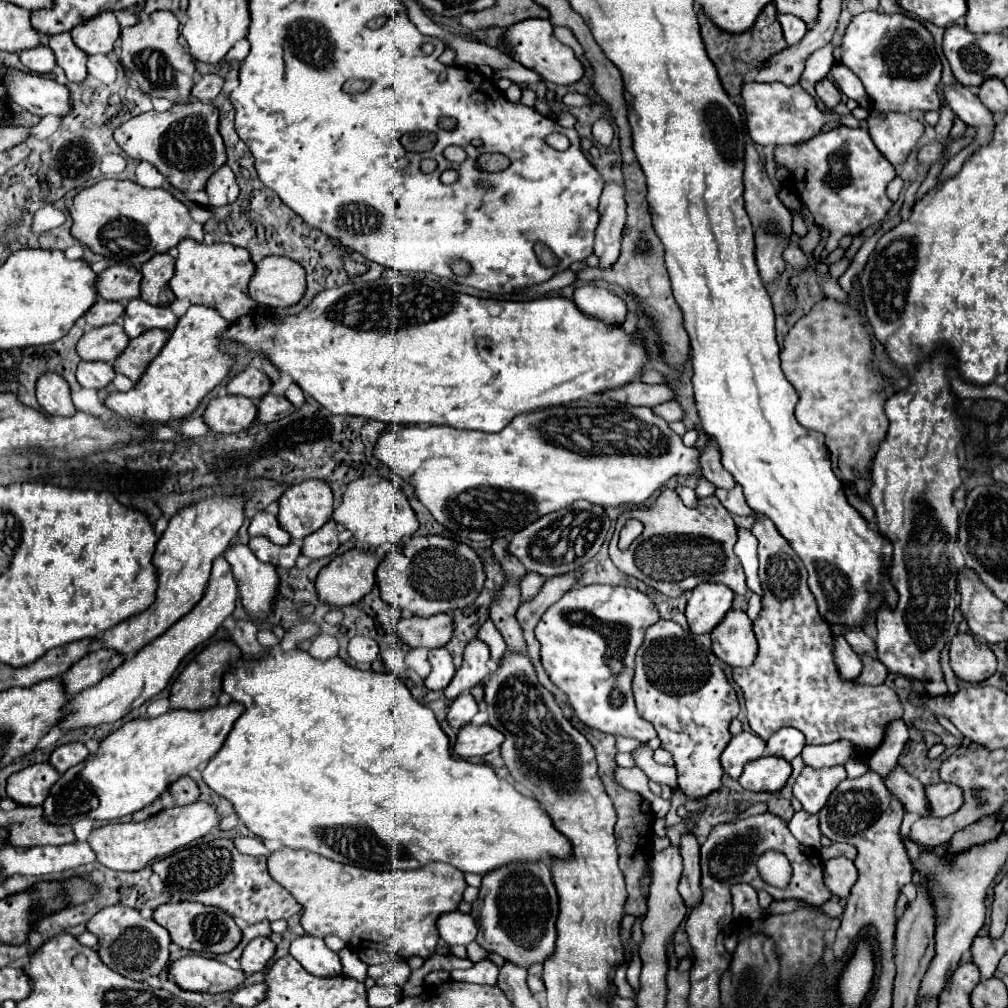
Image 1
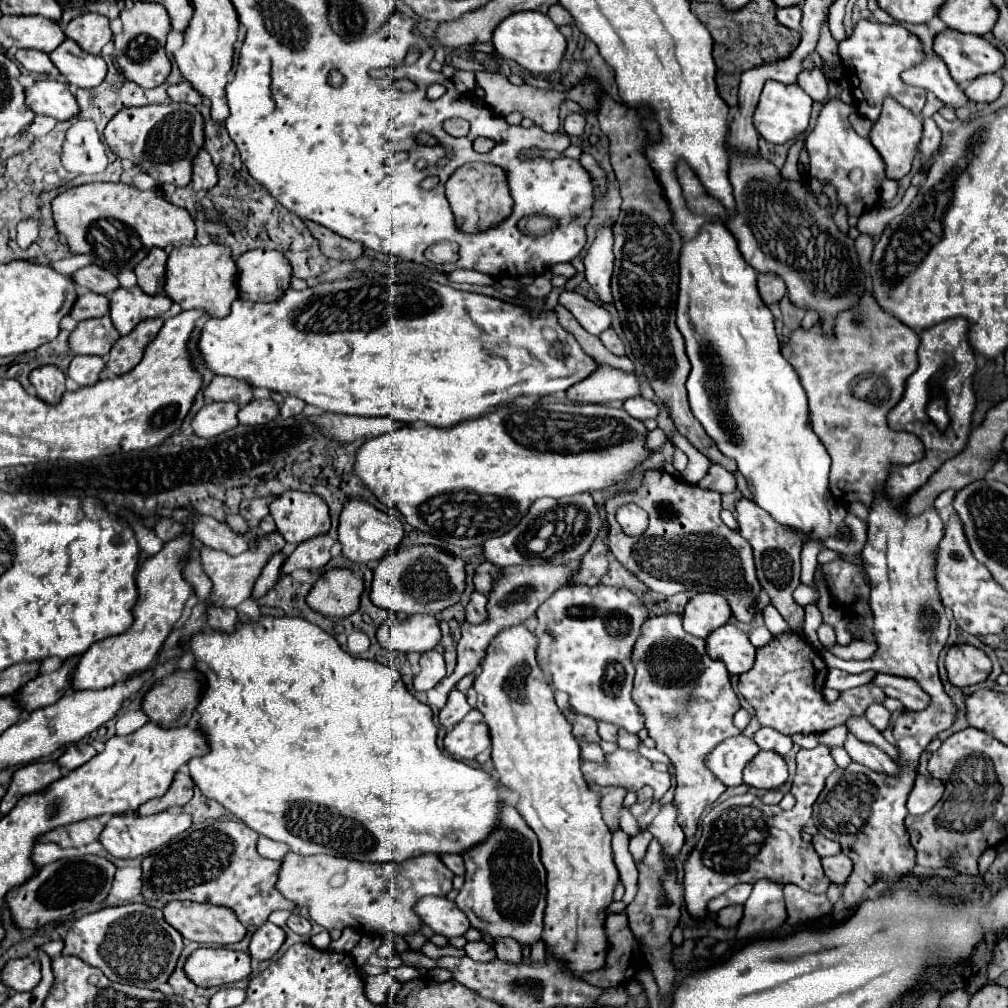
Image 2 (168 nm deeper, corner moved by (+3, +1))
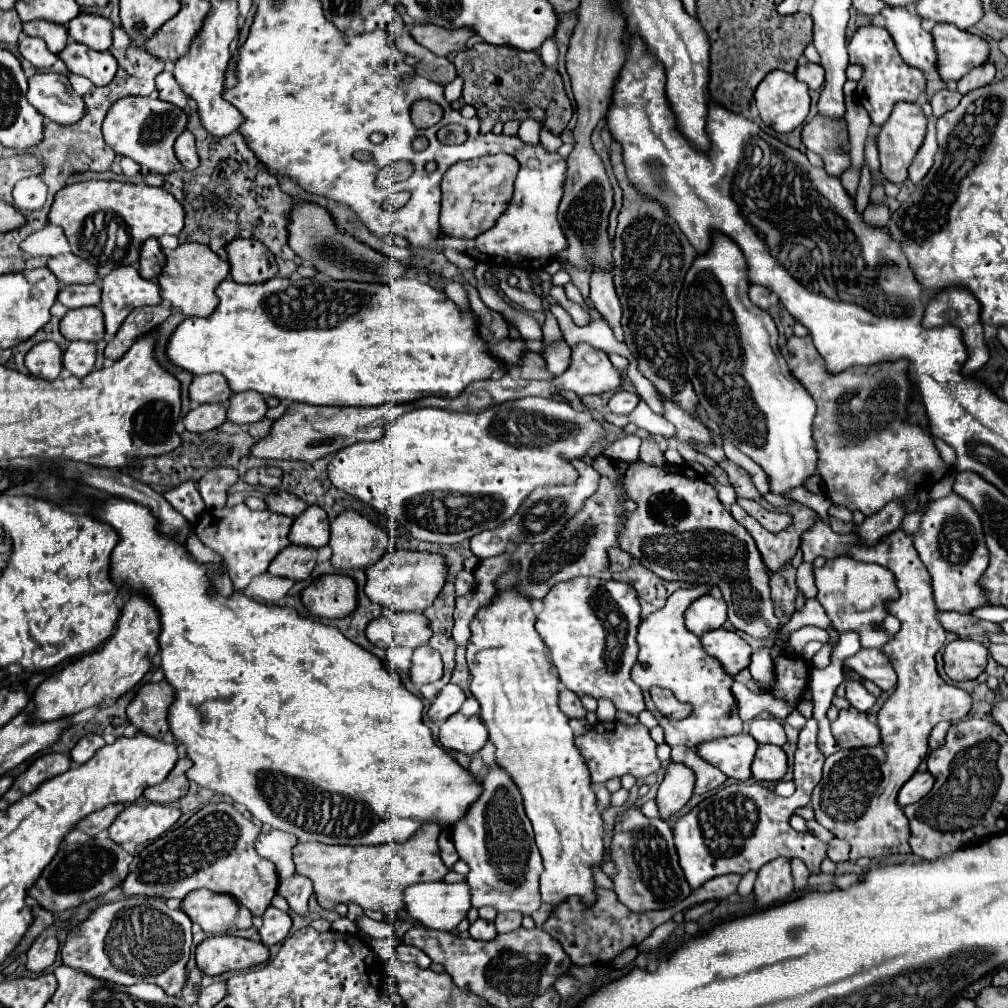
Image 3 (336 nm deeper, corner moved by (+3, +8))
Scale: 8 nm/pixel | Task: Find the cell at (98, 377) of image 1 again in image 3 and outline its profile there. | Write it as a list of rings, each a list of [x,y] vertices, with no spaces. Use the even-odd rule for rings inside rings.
[[[70,342],[64,352],[64,368],[68,368],[74,376],[82,378],[92,372],[96,360],[96,344],[94,342]]]

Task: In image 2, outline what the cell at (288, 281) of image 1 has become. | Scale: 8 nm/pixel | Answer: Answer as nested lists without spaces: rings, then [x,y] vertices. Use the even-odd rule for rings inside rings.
[[[254,249],[238,261],[240,297],[256,303],[274,303],[290,287],[292,267],[280,251]]]

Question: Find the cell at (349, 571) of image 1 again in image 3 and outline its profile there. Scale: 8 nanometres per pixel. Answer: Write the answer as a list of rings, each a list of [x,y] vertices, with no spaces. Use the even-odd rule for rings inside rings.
[[[342,574],[316,578],[304,592],[302,604],[320,618],[344,618],[356,610],[356,584]]]

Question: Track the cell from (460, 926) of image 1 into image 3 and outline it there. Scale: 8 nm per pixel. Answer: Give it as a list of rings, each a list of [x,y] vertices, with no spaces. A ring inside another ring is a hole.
[[[468,882],[412,884],[404,890],[404,906],[406,906],[406,912],[426,928],[456,930],[460,920],[464,920],[468,910],[472,908],[472,904],[470,904],[470,886],[468,886]]]

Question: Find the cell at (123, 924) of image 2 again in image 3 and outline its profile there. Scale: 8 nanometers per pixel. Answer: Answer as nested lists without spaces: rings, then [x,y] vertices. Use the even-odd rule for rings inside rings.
[[[120,898],[116,902],[98,906],[78,928],[74,928],[62,948],[62,960],[66,966],[88,972],[94,978],[110,980],[120,986],[132,986],[138,982],[154,982],[164,988],[168,996],[178,996],[186,984],[186,964],[192,946],[192,922],[186,912],[172,910],[162,898]]]

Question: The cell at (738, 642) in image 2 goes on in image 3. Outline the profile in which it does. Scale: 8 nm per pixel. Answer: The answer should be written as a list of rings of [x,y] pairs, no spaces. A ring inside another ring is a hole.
[[[718,628],[714,632],[706,632],[700,640],[704,650],[722,664],[726,674],[736,676],[740,670],[748,668],[752,648],[738,634]]]

